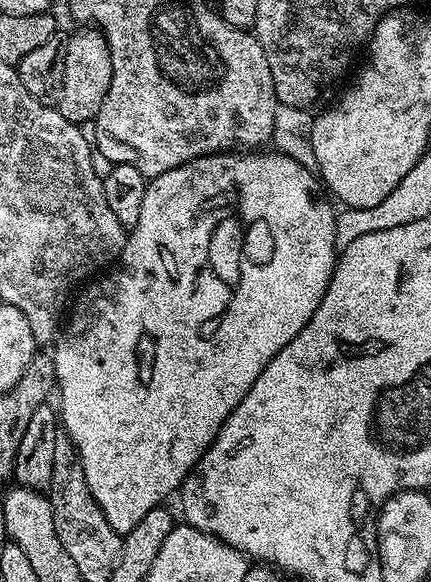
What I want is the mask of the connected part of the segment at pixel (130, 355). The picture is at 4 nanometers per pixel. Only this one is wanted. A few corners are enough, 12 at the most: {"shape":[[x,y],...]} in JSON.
{"shape":[[278,151],[150,178],[53,342],[109,527],[313,319],[336,206]]}

